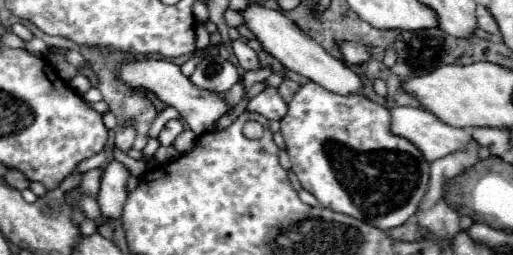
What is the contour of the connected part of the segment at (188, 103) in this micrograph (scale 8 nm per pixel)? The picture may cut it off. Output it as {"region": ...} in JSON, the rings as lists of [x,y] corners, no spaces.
{"region":[[[140,60],[140,62],[124,62],[120,66],[120,80],[124,80],[128,86],[132,88],[144,88],[148,92],[154,92],[164,104],[176,108],[182,116],[184,122],[188,124],[188,128],[194,134],[204,134],[208,130],[212,130],[214,122],[226,114],[230,108],[226,104],[226,100],[222,98],[222,94],[218,92],[210,92],[210,90],[202,90],[196,84],[190,82],[190,78],[186,78],[180,72],[180,66],[172,64],[170,60]]]}

